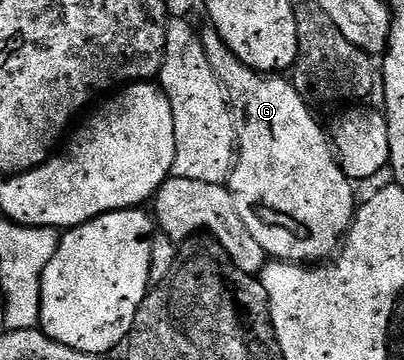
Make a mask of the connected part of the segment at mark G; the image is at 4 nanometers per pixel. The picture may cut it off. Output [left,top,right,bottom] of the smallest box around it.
[200,28,356,264]

